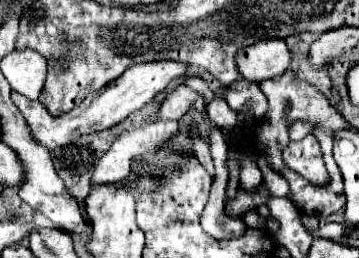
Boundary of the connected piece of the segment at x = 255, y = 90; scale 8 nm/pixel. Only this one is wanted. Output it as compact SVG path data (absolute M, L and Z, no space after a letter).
M247 80L233 82L233 88L227 92L227 104L237 112L243 104L249 104L255 118L263 120L267 116L267 100L257 84L251 84Z

